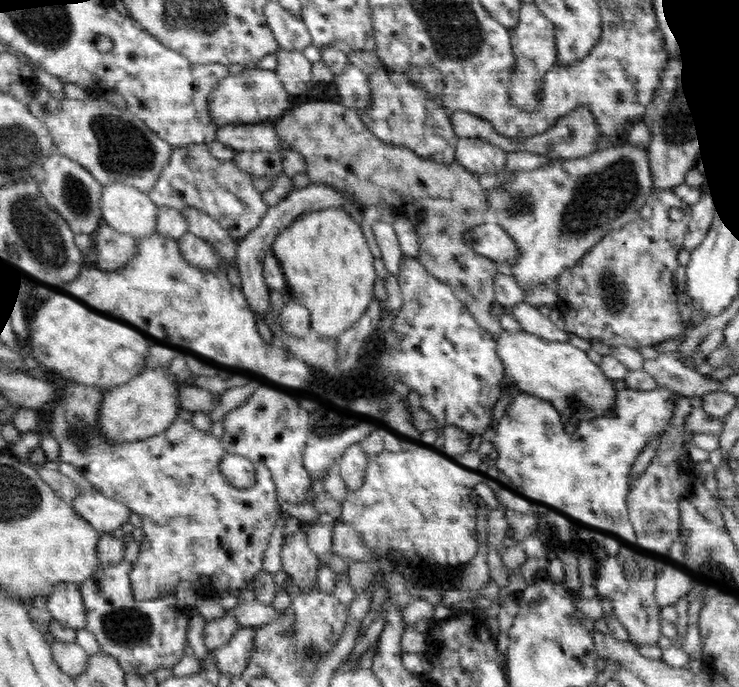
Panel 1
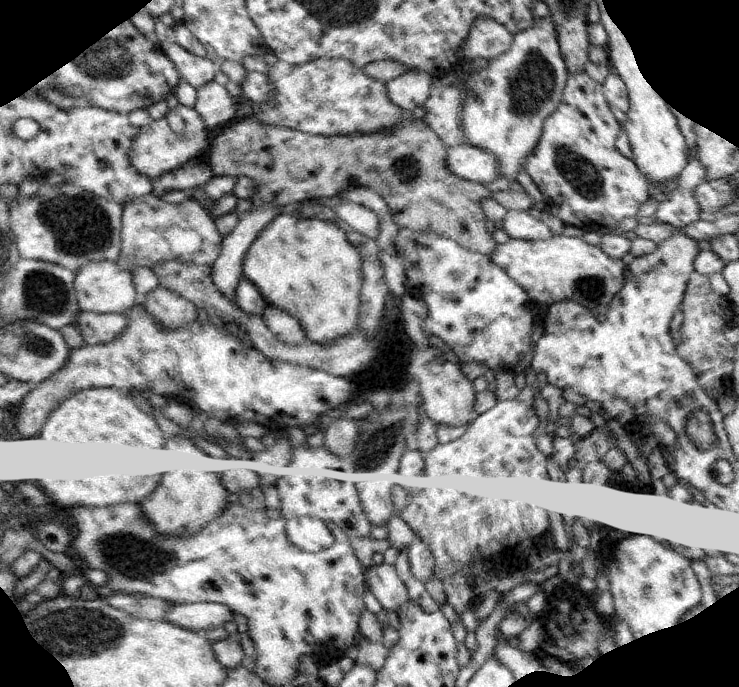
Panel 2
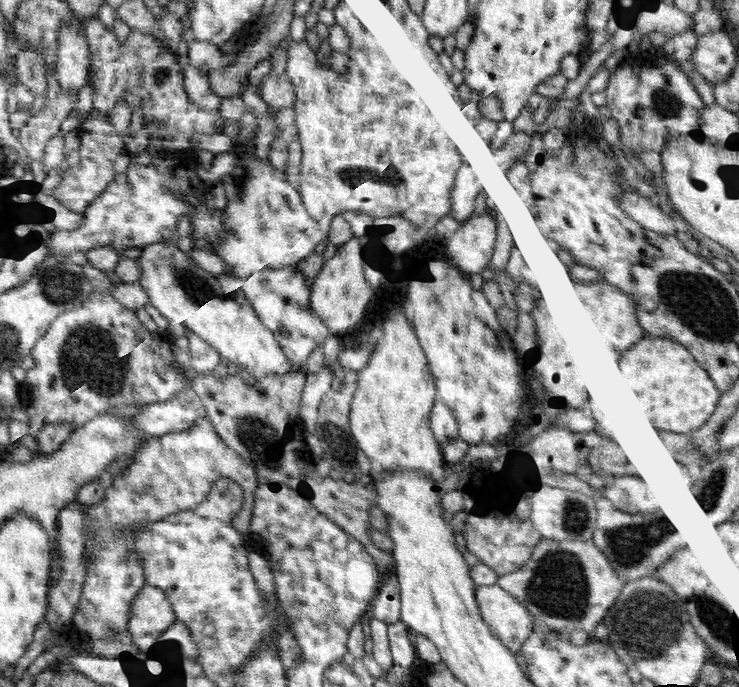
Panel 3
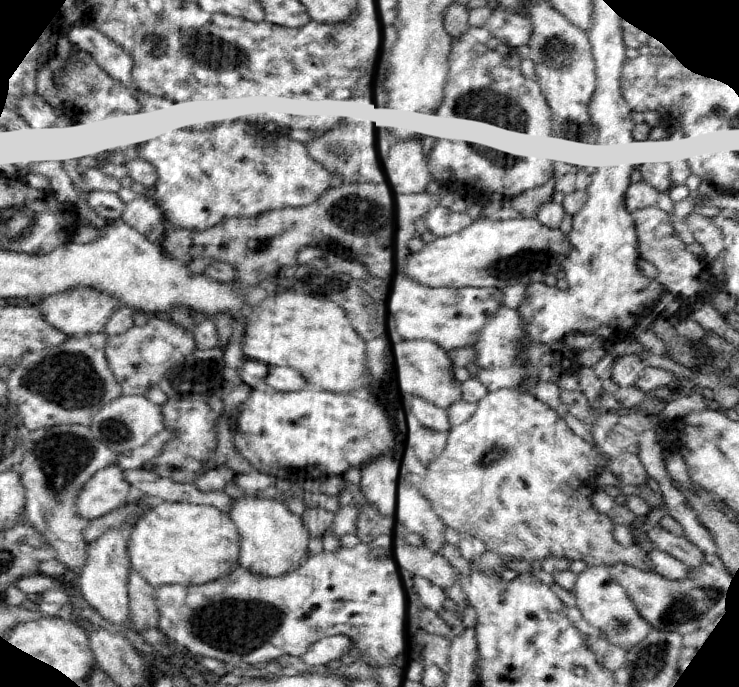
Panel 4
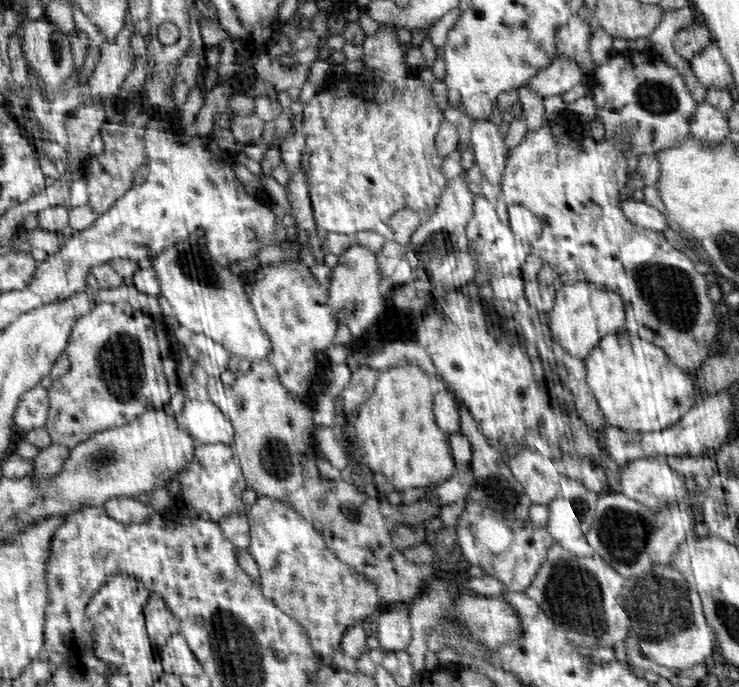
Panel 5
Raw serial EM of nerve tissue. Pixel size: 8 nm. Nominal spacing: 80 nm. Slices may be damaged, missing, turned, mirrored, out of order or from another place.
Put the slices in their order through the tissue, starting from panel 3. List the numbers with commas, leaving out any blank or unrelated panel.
3, 4, 5, 2, 1

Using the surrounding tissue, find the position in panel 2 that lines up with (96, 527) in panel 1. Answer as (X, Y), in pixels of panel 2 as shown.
(194, 636)

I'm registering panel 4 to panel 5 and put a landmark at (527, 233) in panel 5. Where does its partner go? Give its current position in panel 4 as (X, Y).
(370, 549)

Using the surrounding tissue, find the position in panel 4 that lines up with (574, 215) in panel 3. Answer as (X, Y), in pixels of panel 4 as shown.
(368, 583)

